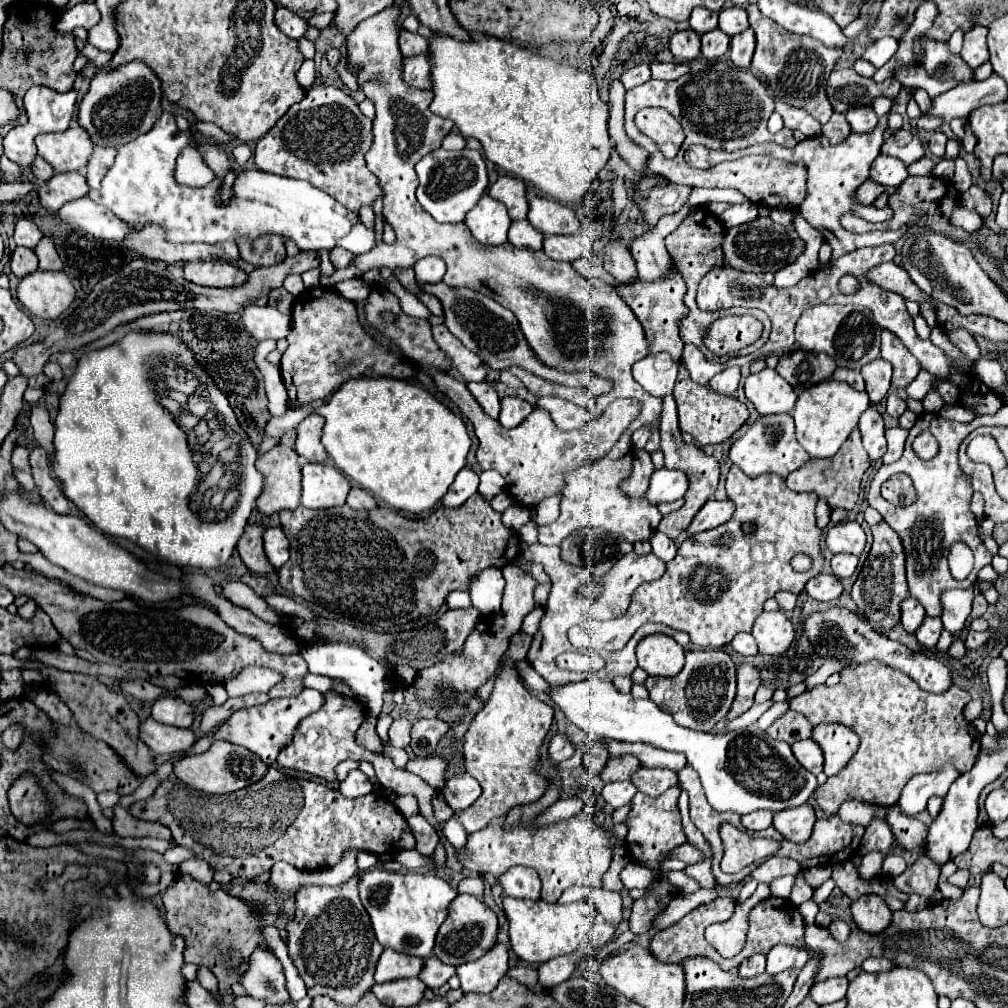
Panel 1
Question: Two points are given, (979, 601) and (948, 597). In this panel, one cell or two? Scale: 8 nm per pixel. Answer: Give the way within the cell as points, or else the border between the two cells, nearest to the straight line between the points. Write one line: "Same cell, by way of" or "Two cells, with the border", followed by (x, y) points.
Two cells, with the border (968, 628), (966, 626), (966, 621), (971, 615), (973, 600), (976, 597), (976, 594), (981, 592)

